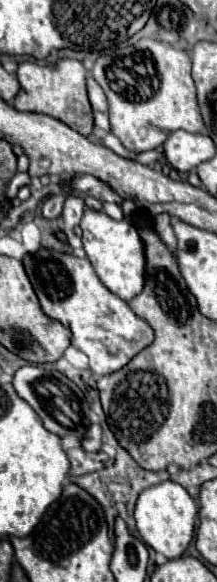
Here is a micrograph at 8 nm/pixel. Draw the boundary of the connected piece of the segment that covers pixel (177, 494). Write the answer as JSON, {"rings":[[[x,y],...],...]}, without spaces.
{"rings":[[[174,480],[160,482],[140,492],[134,508],[134,520],[140,538],[152,546],[156,552],[164,554],[166,558],[178,558],[194,538],[194,524],[196,524],[198,508],[192,496]]]}

